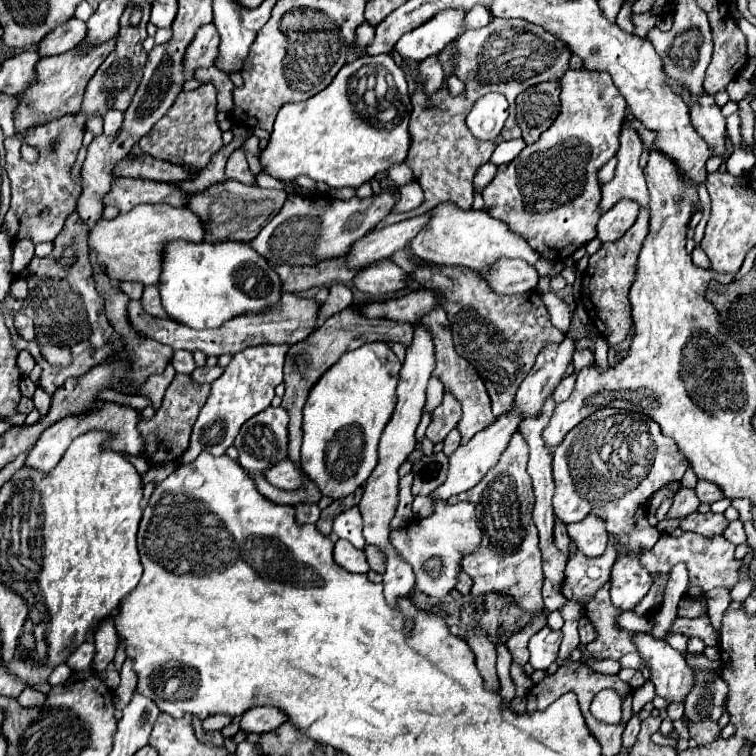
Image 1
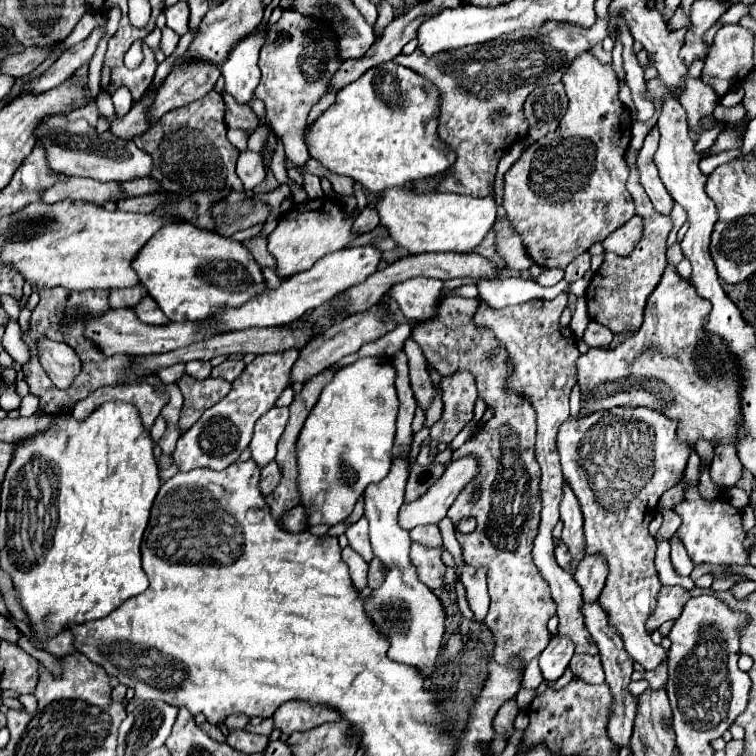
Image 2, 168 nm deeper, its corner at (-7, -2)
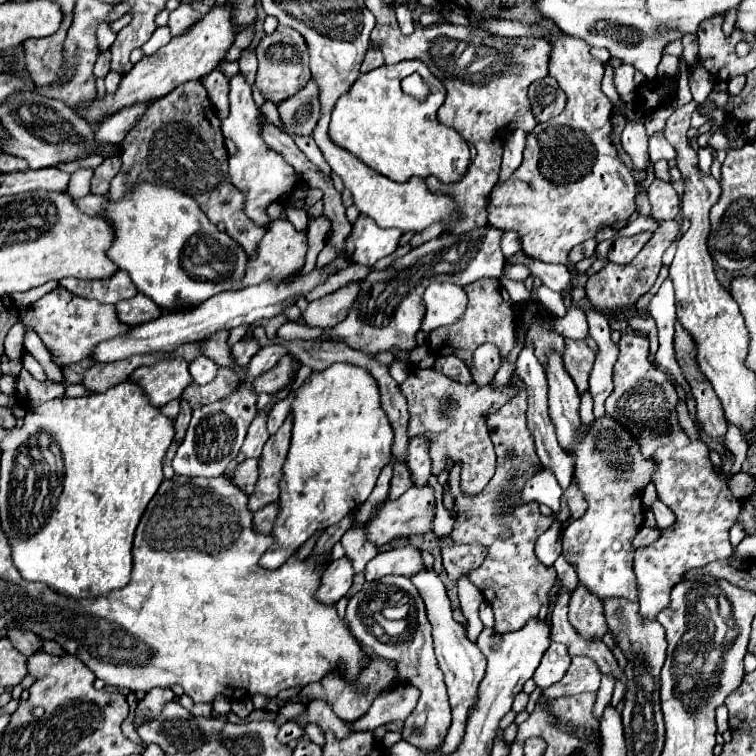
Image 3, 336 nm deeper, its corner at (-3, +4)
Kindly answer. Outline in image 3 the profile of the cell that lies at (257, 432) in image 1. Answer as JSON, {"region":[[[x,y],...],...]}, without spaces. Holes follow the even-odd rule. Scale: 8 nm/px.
{"region":[[[290,395],[288,399],[280,401],[278,405],[274,405],[274,409],[270,411],[270,415],[268,415],[268,433],[270,433],[270,435],[274,435],[274,433],[280,429],[280,425],[284,423],[284,419],[288,417],[288,413],[290,413],[290,403],[292,403],[292,395]]]}

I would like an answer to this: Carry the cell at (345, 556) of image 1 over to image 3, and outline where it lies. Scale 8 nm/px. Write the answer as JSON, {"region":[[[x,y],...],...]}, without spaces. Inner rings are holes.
{"region":[[[346,557],[332,559],[330,565],[326,567],[326,571],[322,573],[320,587],[314,595],[316,601],[324,603],[324,605],[336,605],[350,589],[352,577],[354,577],[354,569]]]}

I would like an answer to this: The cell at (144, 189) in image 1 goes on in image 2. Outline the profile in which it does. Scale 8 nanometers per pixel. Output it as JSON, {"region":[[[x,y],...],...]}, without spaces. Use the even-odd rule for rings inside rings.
{"region":[[[70,177],[64,183],[56,183],[52,189],[48,189],[42,199],[46,203],[58,203],[60,199],[76,199],[86,203],[104,205],[108,201],[120,201],[122,187],[120,183],[100,183],[96,179],[84,179],[84,177]]]}

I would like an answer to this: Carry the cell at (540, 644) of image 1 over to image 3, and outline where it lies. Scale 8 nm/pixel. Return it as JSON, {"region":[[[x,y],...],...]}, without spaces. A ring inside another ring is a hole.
{"region":[[[552,643],[542,657],[542,663],[534,671],[536,685],[540,689],[546,689],[546,687],[558,683],[564,677],[564,673],[568,671],[568,665],[570,665],[570,655],[568,655],[566,647],[560,643]]]}

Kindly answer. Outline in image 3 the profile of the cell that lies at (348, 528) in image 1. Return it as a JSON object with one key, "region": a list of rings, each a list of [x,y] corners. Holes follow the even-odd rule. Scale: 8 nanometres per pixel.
{"region":[[[350,527],[344,537],[342,537],[342,547],[344,547],[344,557],[350,559],[354,573],[362,573],[366,563],[376,557],[378,549],[366,541],[364,527]]]}

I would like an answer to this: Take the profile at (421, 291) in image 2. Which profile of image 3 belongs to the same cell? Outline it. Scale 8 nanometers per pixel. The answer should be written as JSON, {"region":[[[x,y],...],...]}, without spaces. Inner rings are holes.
{"region":[[[432,283],[424,293],[426,315],[422,321],[422,331],[456,323],[464,315],[466,303],[468,297],[462,287],[454,283]]]}

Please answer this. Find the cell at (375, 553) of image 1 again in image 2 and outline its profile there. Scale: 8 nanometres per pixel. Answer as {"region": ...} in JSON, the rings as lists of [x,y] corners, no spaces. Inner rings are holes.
{"region":[[[374,557],[374,559],[372,559],[372,563],[370,563],[368,585],[370,585],[372,589],[376,589],[376,587],[380,587],[380,585],[384,583],[384,579],[386,579],[386,569],[384,569],[382,561],[380,561],[378,557]]]}

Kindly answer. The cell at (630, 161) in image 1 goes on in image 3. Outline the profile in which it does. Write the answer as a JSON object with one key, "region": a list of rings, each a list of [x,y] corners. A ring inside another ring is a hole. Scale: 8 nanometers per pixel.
{"region":[[[654,179],[648,189],[648,201],[652,205],[652,217],[656,221],[674,219],[680,211],[680,199],[672,187],[672,183],[664,183]]]}

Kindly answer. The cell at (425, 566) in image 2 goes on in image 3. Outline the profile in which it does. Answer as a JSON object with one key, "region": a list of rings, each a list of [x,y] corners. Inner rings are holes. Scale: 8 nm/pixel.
{"region":[[[412,545],[406,547],[398,547],[386,553],[378,553],[364,571],[366,581],[376,581],[380,577],[386,575],[404,575],[404,577],[412,577],[414,573],[418,573],[424,567],[422,559],[420,559],[420,551]]]}

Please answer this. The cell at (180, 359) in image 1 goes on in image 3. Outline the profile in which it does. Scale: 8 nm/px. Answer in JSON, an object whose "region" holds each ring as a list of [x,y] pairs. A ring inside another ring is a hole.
{"region":[[[204,355],[196,357],[196,361],[190,363],[190,375],[192,375],[194,383],[198,383],[198,385],[206,385],[206,383],[214,381],[216,371],[218,371],[216,363]]]}

